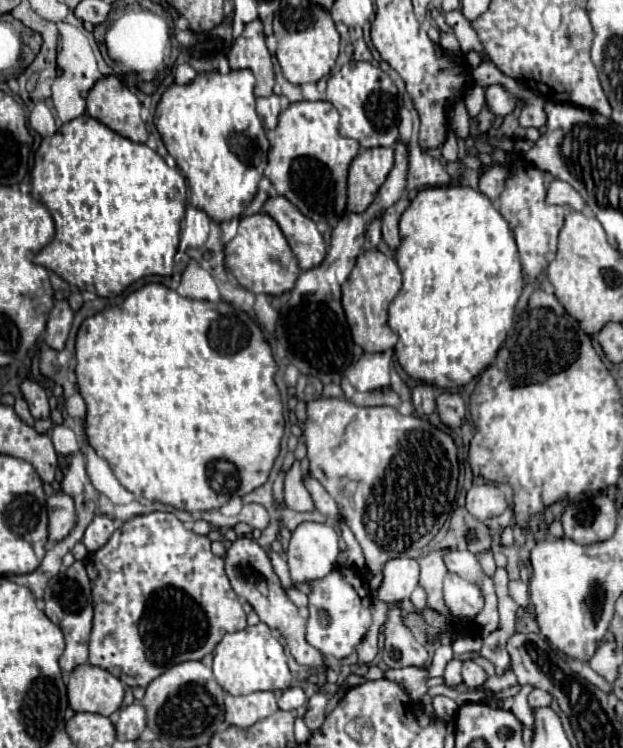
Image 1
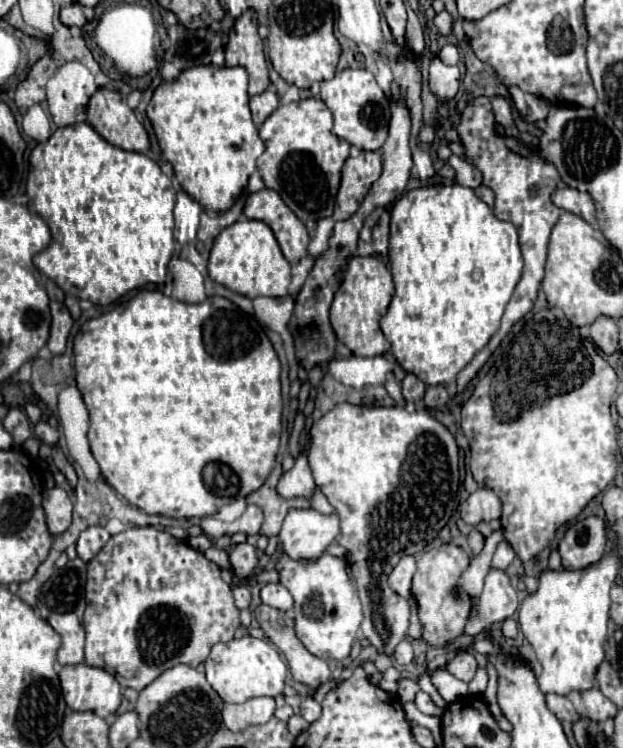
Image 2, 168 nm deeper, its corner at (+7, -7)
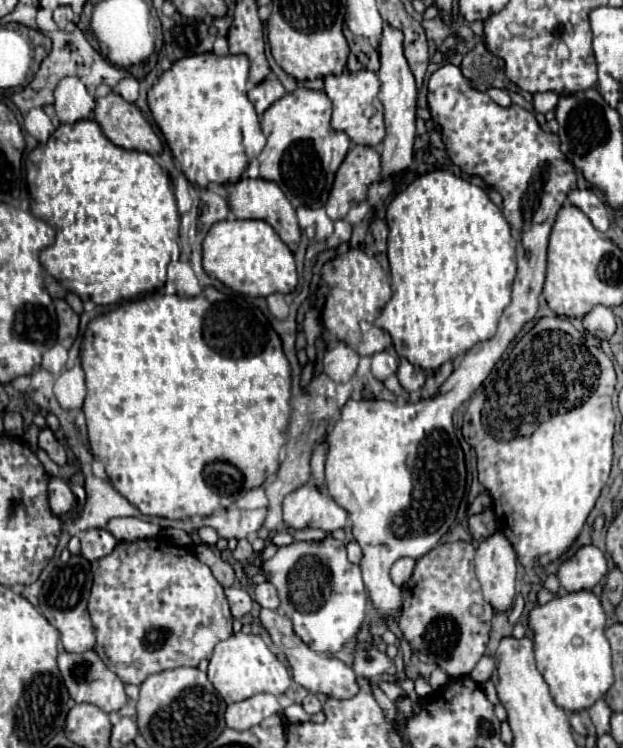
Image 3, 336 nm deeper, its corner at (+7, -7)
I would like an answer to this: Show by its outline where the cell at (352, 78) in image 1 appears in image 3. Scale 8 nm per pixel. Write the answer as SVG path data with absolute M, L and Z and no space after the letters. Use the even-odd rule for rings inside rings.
M344 70L340 76L326 76L324 90L332 100L332 128L346 132L352 144L378 146L384 140L384 108L378 100L380 80L374 72Z

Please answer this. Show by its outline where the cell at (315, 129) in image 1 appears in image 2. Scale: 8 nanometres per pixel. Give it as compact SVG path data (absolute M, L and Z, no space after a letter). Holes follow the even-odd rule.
M316 98L280 104L260 126L260 136L266 150L258 158L258 170L266 188L276 190L302 222L332 216L340 170L348 158L350 144L332 134L332 112L328 106Z

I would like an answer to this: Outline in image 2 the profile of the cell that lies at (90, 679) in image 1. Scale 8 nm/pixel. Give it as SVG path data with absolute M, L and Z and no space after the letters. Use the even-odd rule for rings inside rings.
M86 662L62 666L60 684L72 710L90 710L100 718L114 714L122 700L118 680L104 668L92 668Z

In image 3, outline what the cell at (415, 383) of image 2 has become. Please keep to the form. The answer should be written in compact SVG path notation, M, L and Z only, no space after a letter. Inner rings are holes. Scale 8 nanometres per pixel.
M402 360L400 366L398 366L398 380L400 380L400 386L406 392L416 392L416 390L422 388L426 374L424 374L422 368L416 368L408 360Z

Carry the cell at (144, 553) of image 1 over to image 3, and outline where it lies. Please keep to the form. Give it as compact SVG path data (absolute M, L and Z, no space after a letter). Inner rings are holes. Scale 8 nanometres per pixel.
M166 538L118 542L108 556L92 562L92 574L94 582L88 600L88 614L96 634L94 652L122 678L124 684L140 686L154 672L178 666L198 666L200 660L212 656L218 642L232 634L234 618L222 584L192 550L180 548Z

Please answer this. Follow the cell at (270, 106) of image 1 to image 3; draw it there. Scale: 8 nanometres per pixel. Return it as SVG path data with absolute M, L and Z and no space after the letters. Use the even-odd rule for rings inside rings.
M266 78L258 86L252 86L248 90L248 98L254 104L258 116L262 116L276 100L280 100L286 94L284 86L276 78Z

